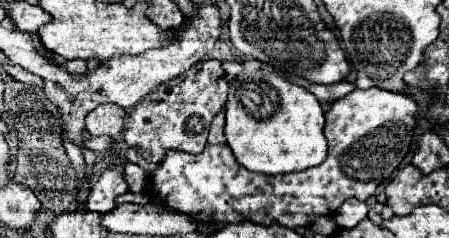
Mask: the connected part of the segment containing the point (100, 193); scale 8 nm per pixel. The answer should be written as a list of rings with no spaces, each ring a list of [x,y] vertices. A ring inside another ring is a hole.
[[[104,171],[102,177],[92,185],[92,193],[88,199],[86,209],[114,209],[116,203],[114,199],[118,195],[126,193],[126,183],[124,183],[124,175],[120,171]]]

